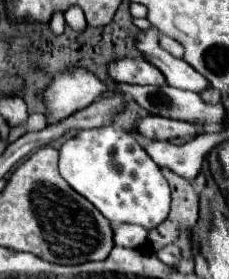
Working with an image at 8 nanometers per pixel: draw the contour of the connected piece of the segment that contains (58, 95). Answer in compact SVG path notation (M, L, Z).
M71 70L53 78L45 90L45 104L49 106L47 122L51 124L71 116L73 112L97 100L105 90L105 84L85 70Z

